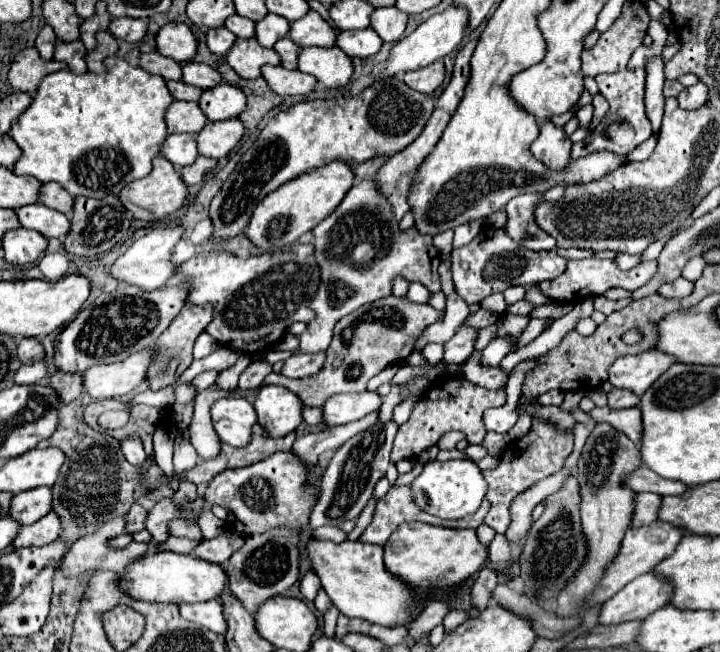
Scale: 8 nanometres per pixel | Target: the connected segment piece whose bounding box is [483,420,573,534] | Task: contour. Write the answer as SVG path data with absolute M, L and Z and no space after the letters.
M533 420L533 426L527 436L513 442L505 454L499 460L499 466L495 470L483 470L483 478L489 484L487 500L491 502L491 510L485 518L485 524L491 526L497 534L505 534L505 528L509 528L509 504L511 500L521 494L525 488L537 484L541 478L547 478L563 468L565 458L573 450L573 434L571 432L557 432L551 424Z

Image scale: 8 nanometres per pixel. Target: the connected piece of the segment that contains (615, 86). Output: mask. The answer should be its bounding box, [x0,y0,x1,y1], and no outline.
[571,68,653,156]

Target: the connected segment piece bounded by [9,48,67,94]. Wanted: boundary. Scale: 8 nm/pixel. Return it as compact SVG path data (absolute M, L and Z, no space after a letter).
M25 48L21 50L13 64L11 64L11 70L9 70L9 84L15 88L15 90L23 90L23 92L29 92L29 94L35 94L37 88L39 88L39 82L51 74L51 72L57 72L57 70L65 70L67 64L65 62L57 62L57 60L49 60L45 62L37 48Z

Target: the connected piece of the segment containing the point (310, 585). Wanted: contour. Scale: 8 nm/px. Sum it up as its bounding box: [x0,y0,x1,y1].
[301,572,321,600]

